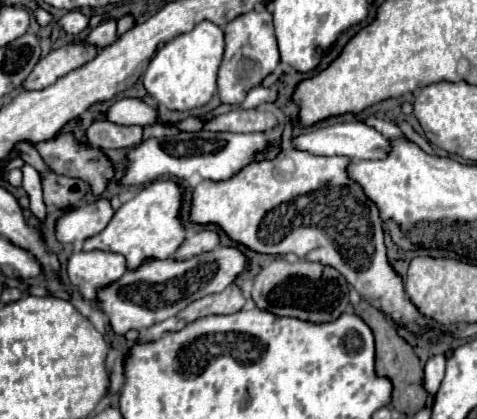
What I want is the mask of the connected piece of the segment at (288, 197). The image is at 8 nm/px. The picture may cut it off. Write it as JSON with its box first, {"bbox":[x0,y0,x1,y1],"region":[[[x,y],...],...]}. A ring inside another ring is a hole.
{"bbox":[190,142,452,338],"region":[[[284,142],[282,150],[272,160],[254,162],[228,180],[200,182],[194,188],[190,218],[192,222],[198,224],[218,224],[234,242],[244,244],[254,252],[264,254],[292,252],[304,260],[322,262],[336,268],[348,280],[348,284],[360,292],[364,300],[376,302],[380,312],[390,316],[396,326],[408,328],[416,338],[426,338],[426,334],[432,332],[434,326],[440,328],[442,336],[450,336],[452,326],[442,326],[434,320],[426,320],[426,316],[422,316],[416,304],[408,298],[402,276],[394,270],[394,266],[386,256],[380,210],[364,194],[362,186],[348,176],[350,162],[352,158],[348,156],[316,156]]]}

